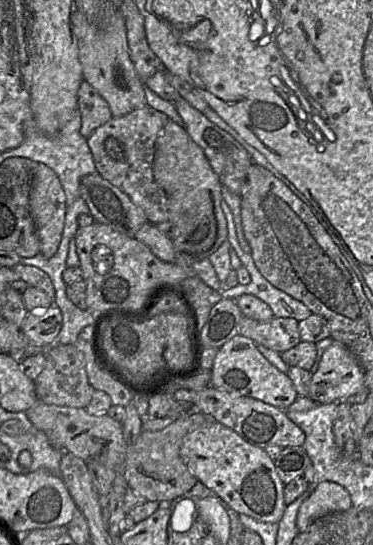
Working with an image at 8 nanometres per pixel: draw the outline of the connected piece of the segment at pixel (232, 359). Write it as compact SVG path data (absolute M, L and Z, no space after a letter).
M236 335L218 348L211 368L211 387L253 398L283 410L288 409L298 398L291 379L260 353L253 340L241 335Z

